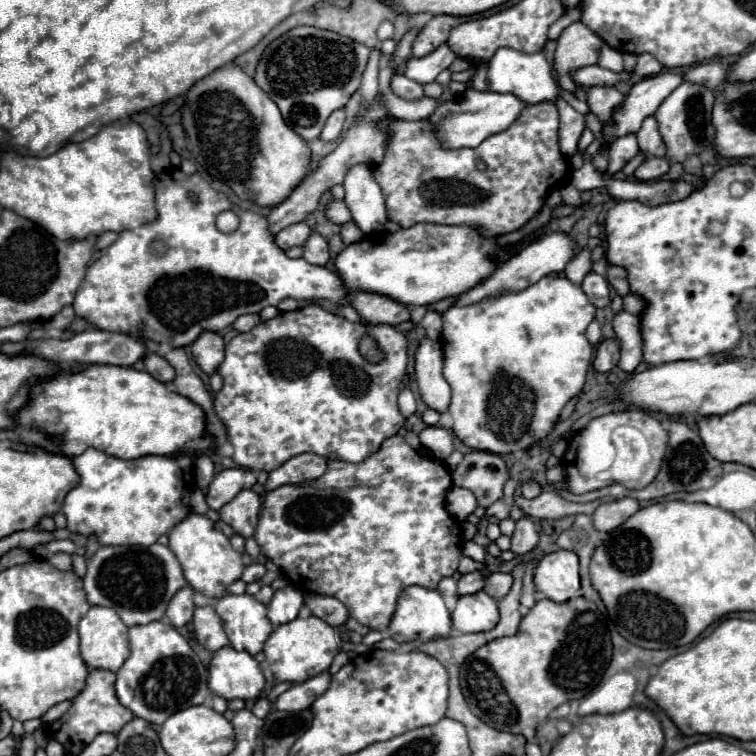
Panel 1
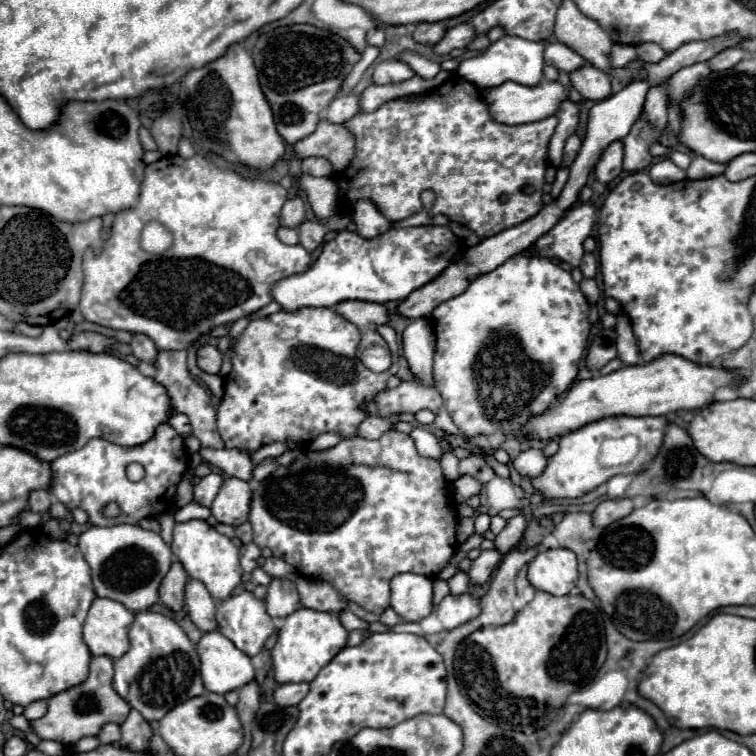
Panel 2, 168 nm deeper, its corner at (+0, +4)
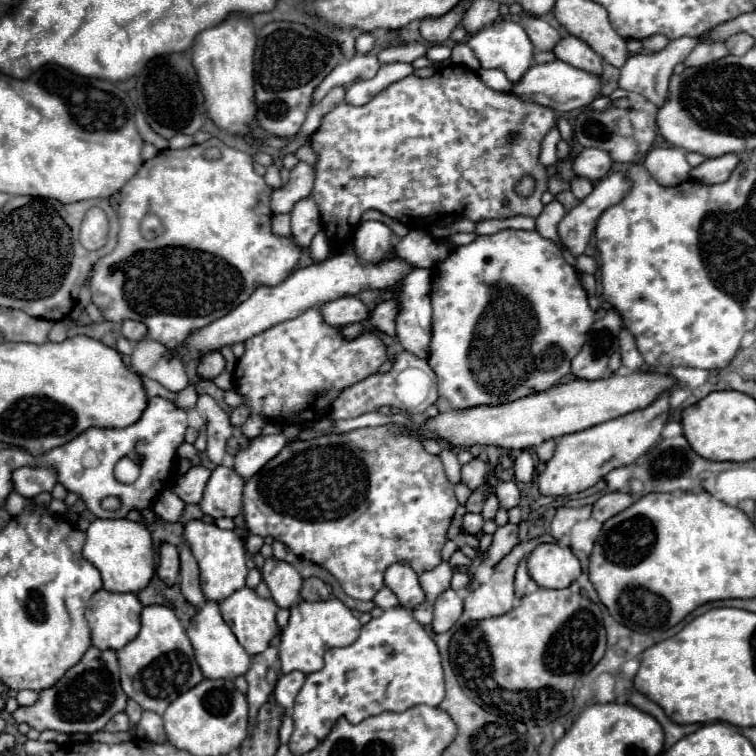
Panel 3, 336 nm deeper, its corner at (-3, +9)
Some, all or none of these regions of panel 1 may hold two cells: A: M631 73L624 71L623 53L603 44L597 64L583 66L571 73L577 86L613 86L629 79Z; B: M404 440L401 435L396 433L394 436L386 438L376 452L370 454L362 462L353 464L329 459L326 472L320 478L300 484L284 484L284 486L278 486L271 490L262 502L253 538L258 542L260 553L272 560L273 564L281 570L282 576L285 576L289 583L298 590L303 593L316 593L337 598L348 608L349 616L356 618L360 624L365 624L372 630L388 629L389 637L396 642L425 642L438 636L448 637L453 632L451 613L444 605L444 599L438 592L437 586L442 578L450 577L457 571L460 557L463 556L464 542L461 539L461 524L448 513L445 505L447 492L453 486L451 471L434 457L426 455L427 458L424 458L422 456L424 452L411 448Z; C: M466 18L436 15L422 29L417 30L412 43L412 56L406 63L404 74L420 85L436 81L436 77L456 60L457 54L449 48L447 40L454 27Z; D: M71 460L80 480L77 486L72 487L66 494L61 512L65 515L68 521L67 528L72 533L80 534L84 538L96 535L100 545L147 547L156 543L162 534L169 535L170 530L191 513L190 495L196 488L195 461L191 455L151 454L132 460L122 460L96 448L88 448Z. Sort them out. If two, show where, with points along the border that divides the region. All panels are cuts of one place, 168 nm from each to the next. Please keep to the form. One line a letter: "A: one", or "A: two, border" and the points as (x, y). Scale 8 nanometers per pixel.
A: two, border (597, 64), (616, 72), (623, 71)
B: two, border (436, 589), (418, 583), (408, 585), (396, 598), (395, 608), (387, 628)
C: two, border (446, 43), (440, 44), (423, 56), (412, 56)
D: one

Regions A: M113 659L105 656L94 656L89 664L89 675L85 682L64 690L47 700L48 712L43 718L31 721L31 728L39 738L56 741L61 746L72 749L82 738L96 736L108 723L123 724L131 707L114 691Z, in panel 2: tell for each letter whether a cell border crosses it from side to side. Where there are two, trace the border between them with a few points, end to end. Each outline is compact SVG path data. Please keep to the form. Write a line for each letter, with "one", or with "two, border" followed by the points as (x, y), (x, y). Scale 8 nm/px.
A: one

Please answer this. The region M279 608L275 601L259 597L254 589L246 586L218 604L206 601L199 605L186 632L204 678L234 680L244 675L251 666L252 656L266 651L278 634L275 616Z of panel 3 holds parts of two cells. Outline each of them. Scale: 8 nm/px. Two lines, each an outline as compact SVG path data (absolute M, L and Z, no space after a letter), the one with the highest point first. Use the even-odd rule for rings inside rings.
M245 586L238 589L227 599L220 601L218 605L225 623L231 627L237 641L243 645L250 656L266 651L273 638L278 634L279 627L275 616L280 607L272 599L259 597L252 588Z
M206 601L199 605L197 613L191 617L191 621L186 627L186 632L195 654L195 660L197 660L204 678L234 680L249 670L252 656L237 641L231 627L225 623L221 616L219 605L214 601Z

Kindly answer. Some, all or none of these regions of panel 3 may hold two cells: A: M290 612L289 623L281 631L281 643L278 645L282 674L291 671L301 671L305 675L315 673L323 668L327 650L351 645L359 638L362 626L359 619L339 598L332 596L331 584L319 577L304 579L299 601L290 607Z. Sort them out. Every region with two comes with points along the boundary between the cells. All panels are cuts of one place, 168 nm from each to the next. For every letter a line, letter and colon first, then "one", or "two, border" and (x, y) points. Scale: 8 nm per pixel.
A: two, border (331, 596), (314, 601), (299, 599)

